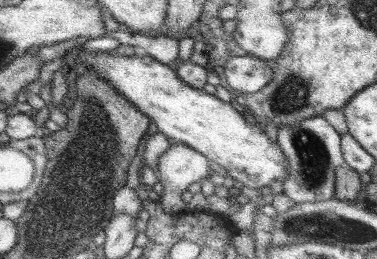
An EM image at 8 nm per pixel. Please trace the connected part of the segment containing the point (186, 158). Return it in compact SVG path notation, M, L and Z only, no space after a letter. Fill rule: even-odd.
M176 143L169 146L157 162L159 179L159 203L166 214L177 215L187 211L181 199L189 185L209 178L213 170L208 157L187 145Z

